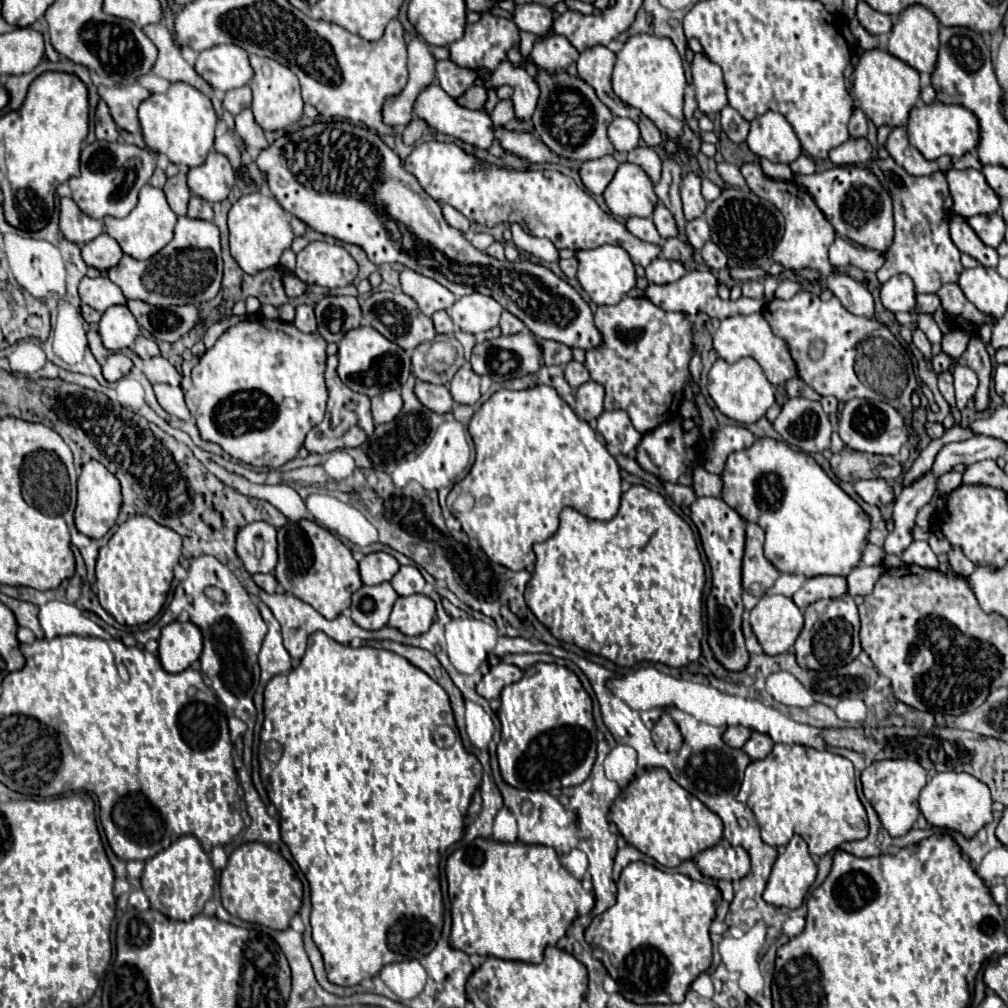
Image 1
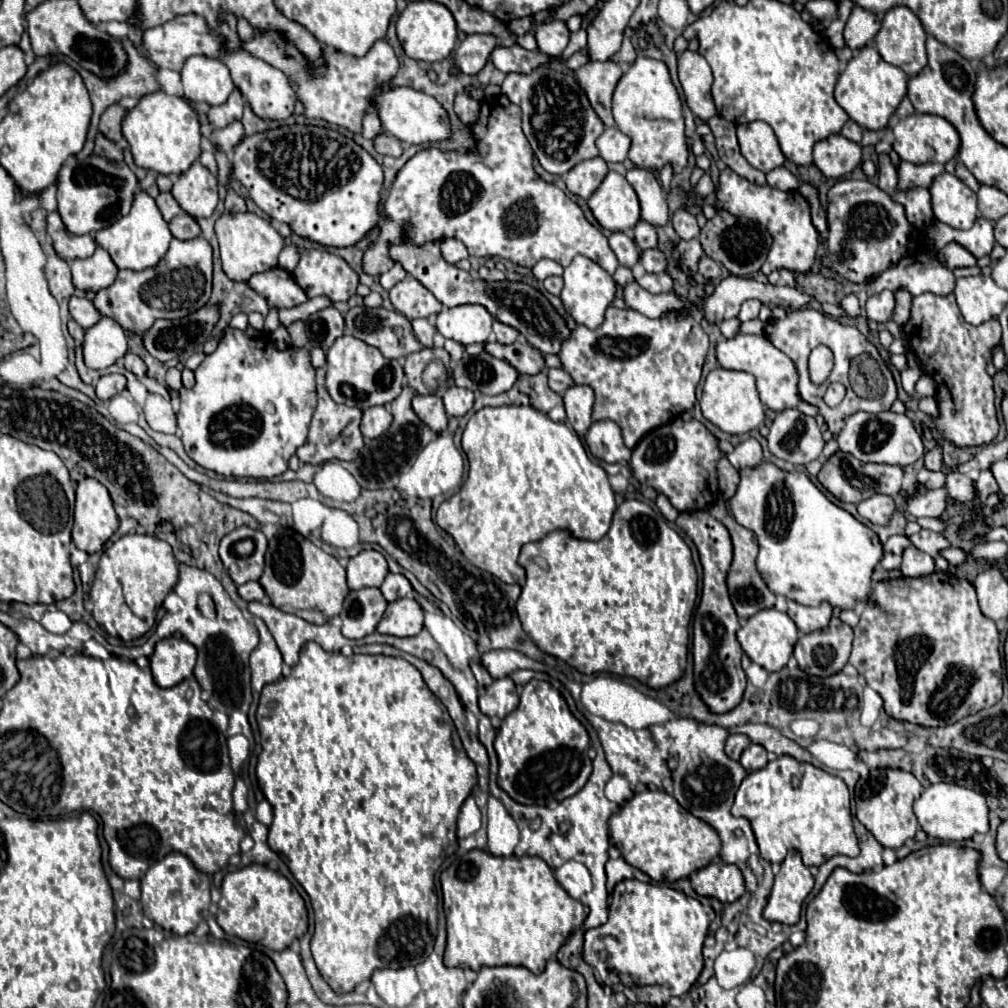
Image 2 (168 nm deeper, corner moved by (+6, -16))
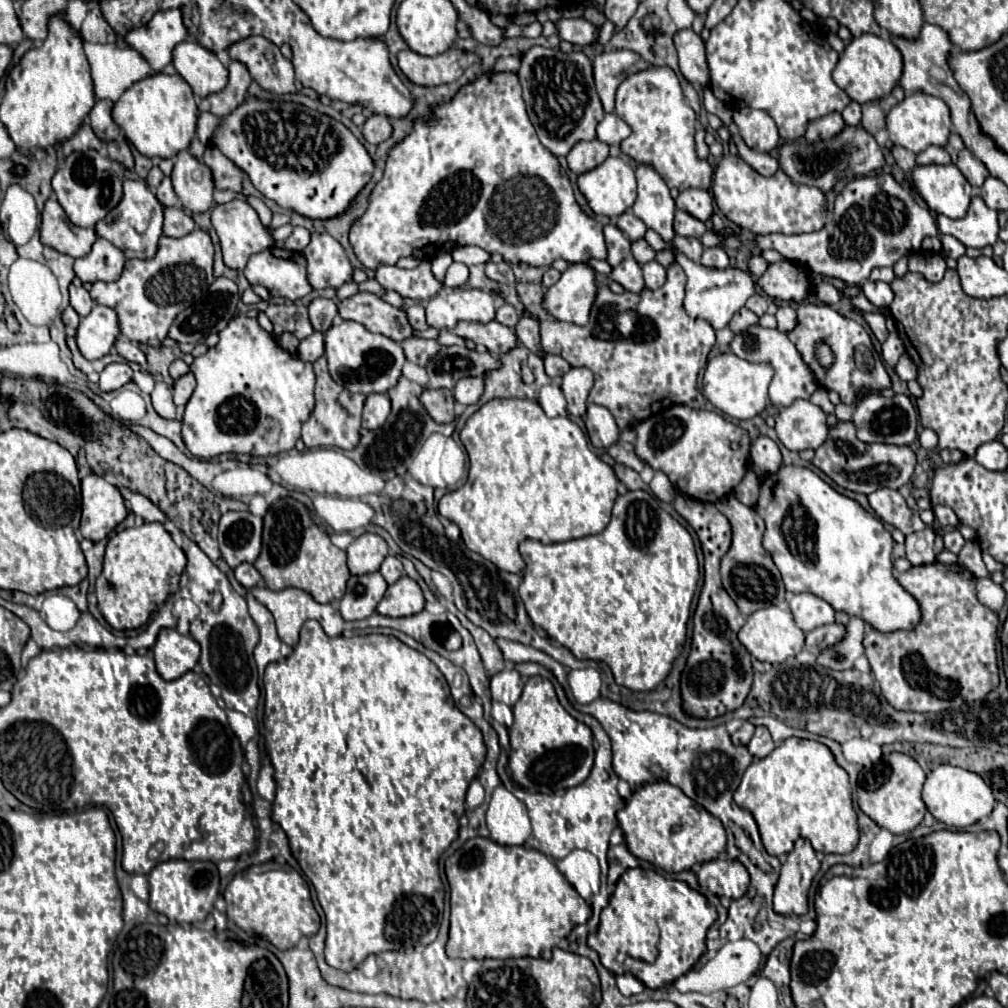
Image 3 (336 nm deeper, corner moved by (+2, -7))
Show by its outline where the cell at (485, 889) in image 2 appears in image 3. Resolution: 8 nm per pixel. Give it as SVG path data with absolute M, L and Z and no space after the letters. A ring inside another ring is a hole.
M473 837L447 857L445 875L451 890L449 957L549 959L557 941L591 916L590 906L561 875L555 863L527 845L509 847L485 837Z

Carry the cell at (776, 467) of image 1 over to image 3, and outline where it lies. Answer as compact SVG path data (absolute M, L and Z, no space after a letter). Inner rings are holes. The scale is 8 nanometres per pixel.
M783 465L777 473L763 479L757 513L763 517L767 525L763 545L767 547L767 551L771 551L771 557L783 575L787 591L813 593L825 599L835 611L859 617L881 633L911 631L919 625L921 609L917 599L909 591L905 591L905 587L899 585L899 581L893 575L891 533L883 527L883 523L877 517L867 513L855 499L837 493L811 469Z

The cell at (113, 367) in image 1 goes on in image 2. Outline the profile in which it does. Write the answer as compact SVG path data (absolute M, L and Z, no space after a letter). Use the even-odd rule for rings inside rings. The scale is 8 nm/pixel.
M107 374L107 376L101 376L97 382L97 396L101 400L109 400L111 396L119 394L123 388L125 388L125 376Z

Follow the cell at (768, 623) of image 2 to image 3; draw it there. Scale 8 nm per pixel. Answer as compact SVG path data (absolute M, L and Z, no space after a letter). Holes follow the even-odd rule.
M773 605L773 607L765 607L765 609L759 609L753 615L749 615L747 623L739 631L739 641L759 661L785 663L789 657L795 657L803 649L805 633L795 625L789 609L781 609L781 607Z

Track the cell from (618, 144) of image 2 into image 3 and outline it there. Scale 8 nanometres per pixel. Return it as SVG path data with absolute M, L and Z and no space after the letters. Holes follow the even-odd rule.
M605 113L603 121L597 125L597 139L607 145L619 145L627 135L631 135L631 129L615 113Z

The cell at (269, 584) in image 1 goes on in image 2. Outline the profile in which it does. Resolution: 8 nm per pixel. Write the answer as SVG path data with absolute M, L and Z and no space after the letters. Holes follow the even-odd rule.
M247 582L243 586L239 586L239 596L247 602L253 602L253 600L263 600L265 596L265 590L259 582Z

